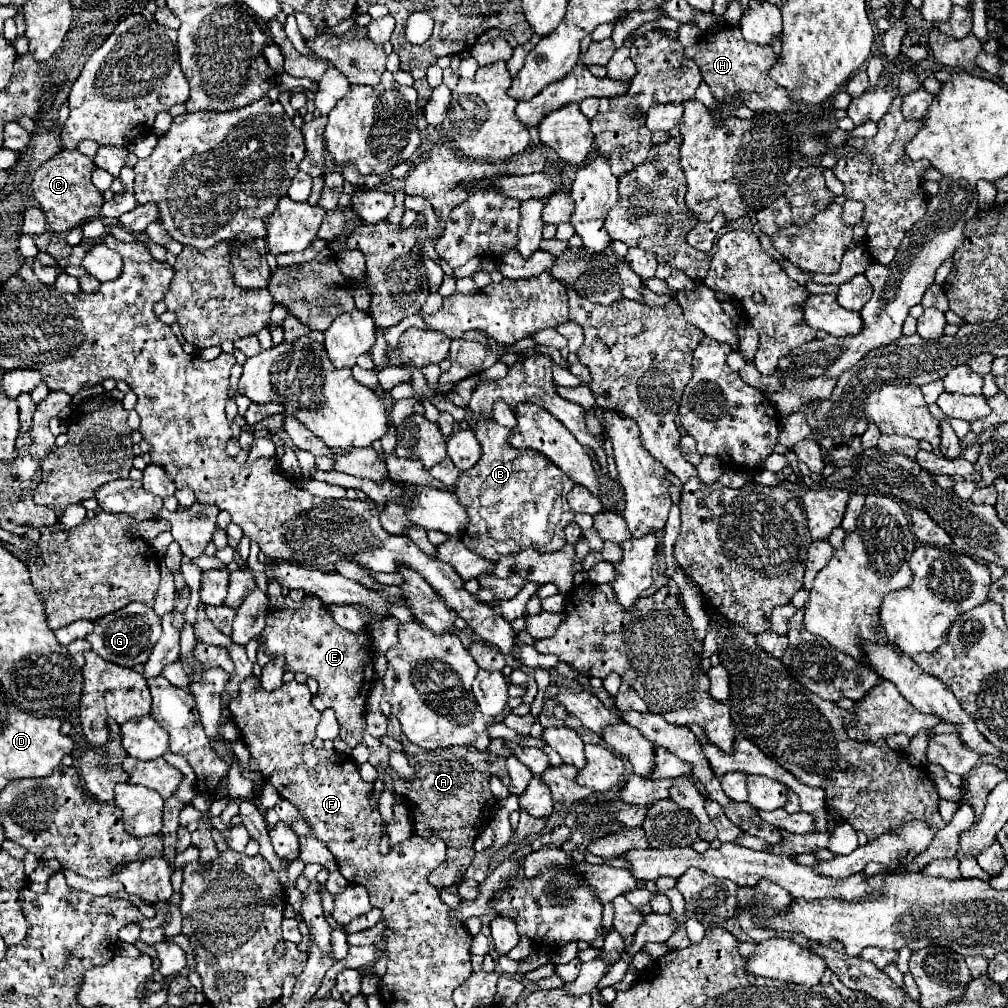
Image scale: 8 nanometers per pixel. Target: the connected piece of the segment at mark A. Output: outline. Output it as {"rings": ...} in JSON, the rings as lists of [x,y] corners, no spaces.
{"rings":[[[388,716],[388,736],[392,736],[394,740],[402,742],[404,751],[407,754],[416,755],[418,762],[422,764],[416,770],[414,780],[408,784],[404,780],[398,778],[398,782],[394,782],[396,792],[400,792],[400,796],[406,798],[410,814],[412,814],[412,822],[414,822],[414,834],[418,836],[438,836],[446,842],[446,862],[442,866],[438,866],[436,870],[430,872],[428,882],[436,888],[450,888],[450,886],[458,886],[464,880],[466,868],[472,862],[474,856],[474,840],[478,836],[478,832],[482,830],[482,826],[486,824],[486,812],[494,810],[494,796],[490,792],[488,780],[490,776],[506,776],[506,758],[500,758],[496,754],[492,754],[490,750],[482,750],[482,752],[474,752],[474,748],[436,748],[434,752],[426,752],[422,748],[412,744],[406,739],[398,718],[396,716]]]}

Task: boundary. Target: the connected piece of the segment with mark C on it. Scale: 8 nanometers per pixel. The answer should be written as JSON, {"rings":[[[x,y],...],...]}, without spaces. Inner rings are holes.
{"rings":[[[62,150],[60,154],[56,154],[52,160],[48,160],[46,164],[42,164],[36,170],[32,188],[34,188],[34,196],[40,204],[40,208],[46,214],[46,222],[48,222],[50,230],[64,232],[64,230],[84,224],[82,220],[86,220],[86,218],[98,216],[104,198],[102,198],[102,192],[96,190],[90,180],[90,172],[94,168],[96,166],[94,166],[92,158],[80,154],[78,150],[72,150],[72,152]]]}

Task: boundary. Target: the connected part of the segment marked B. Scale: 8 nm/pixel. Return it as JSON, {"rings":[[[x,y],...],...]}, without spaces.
{"rings":[[[470,412],[468,416],[470,428],[476,434],[480,446],[482,446],[482,458],[466,472],[460,474],[456,482],[456,496],[462,498],[462,502],[468,506],[470,522],[466,526],[466,532],[462,534],[462,540],[468,548],[476,550],[480,556],[488,560],[498,560],[500,554],[514,554],[526,548],[538,548],[540,552],[556,552],[564,546],[564,526],[574,520],[574,510],[566,502],[566,494],[574,486],[574,482],[562,474],[546,456],[534,450],[516,450],[510,446],[508,436],[510,430],[496,424],[492,418],[484,418],[482,414]]]}

